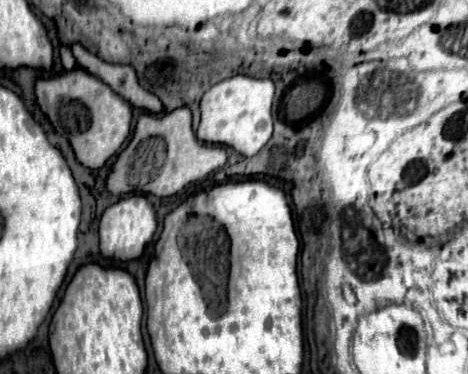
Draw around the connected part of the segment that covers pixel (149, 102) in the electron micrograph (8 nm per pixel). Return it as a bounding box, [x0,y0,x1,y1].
[72,43,162,113]

